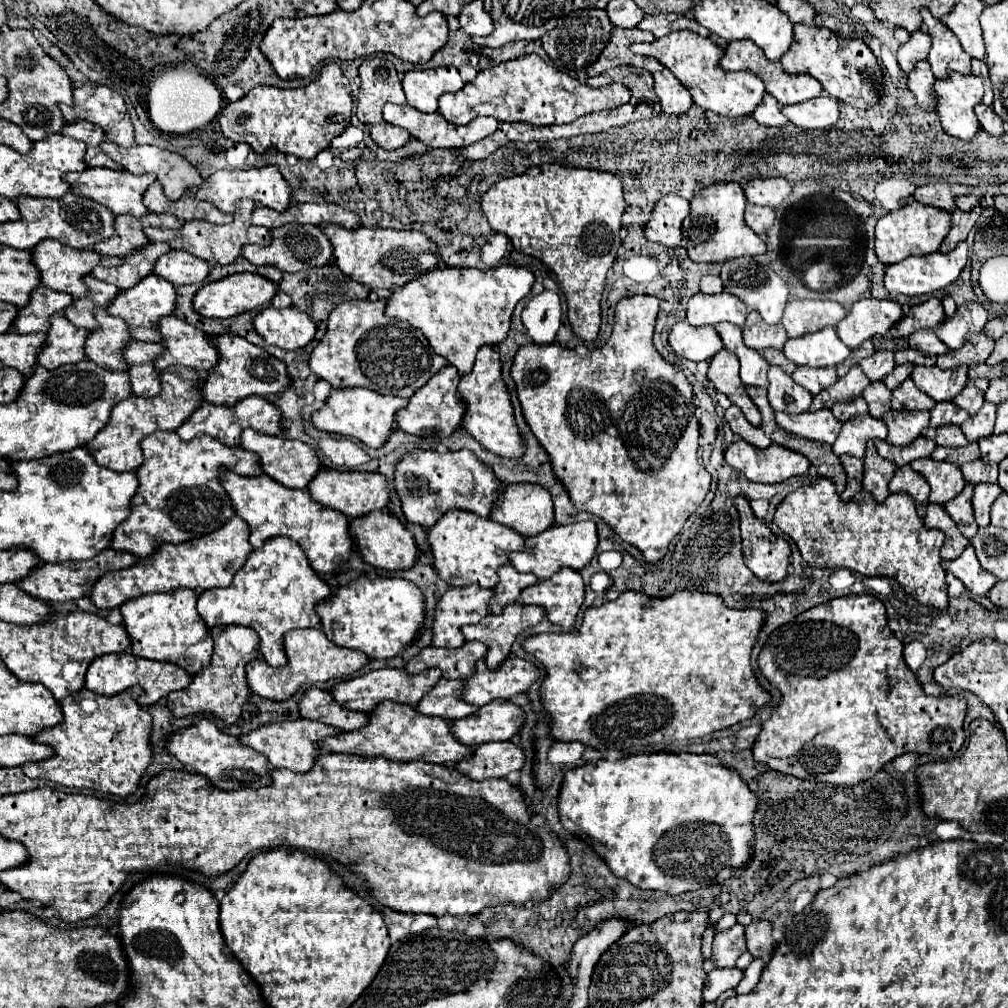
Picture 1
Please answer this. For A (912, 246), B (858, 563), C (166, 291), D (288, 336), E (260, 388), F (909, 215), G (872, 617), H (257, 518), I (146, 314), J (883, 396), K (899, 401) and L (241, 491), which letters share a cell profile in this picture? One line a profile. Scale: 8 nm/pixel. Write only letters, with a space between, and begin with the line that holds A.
A F
B
C I
D
E
G
H L
J
K

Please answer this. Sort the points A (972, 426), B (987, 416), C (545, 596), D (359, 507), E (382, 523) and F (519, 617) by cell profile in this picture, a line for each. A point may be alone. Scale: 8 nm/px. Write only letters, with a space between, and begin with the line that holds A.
A B
C
D
E
F

